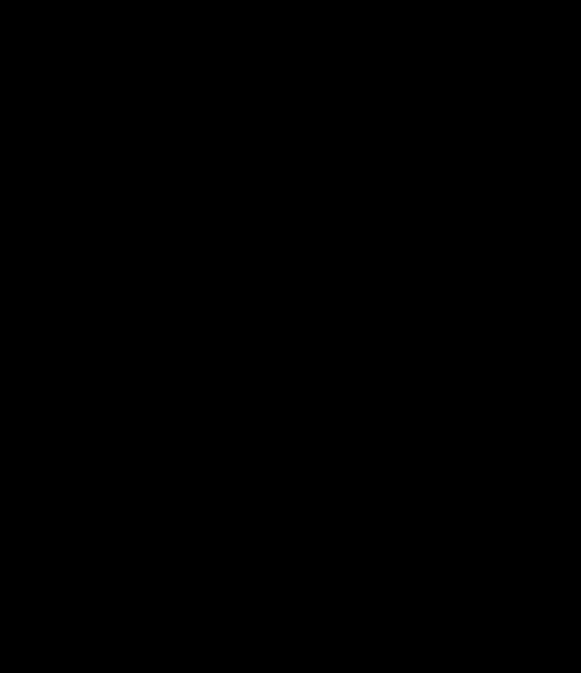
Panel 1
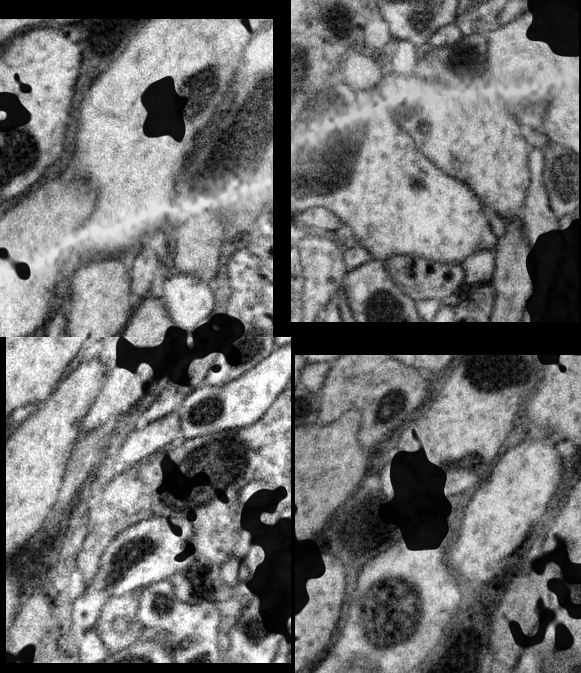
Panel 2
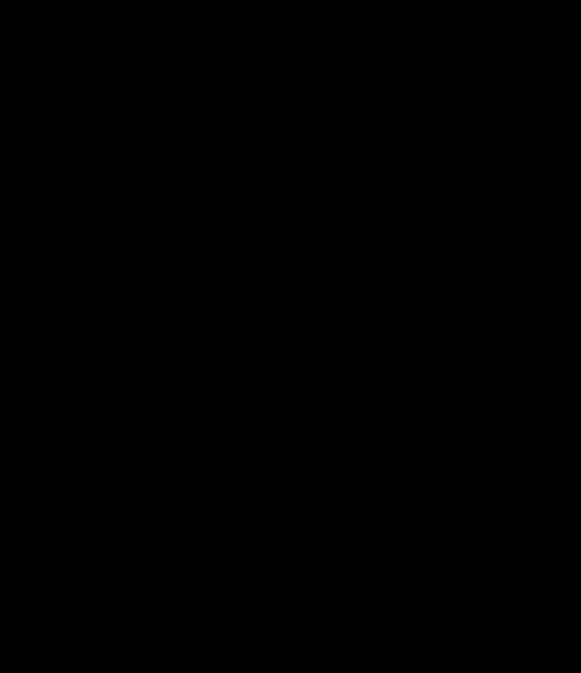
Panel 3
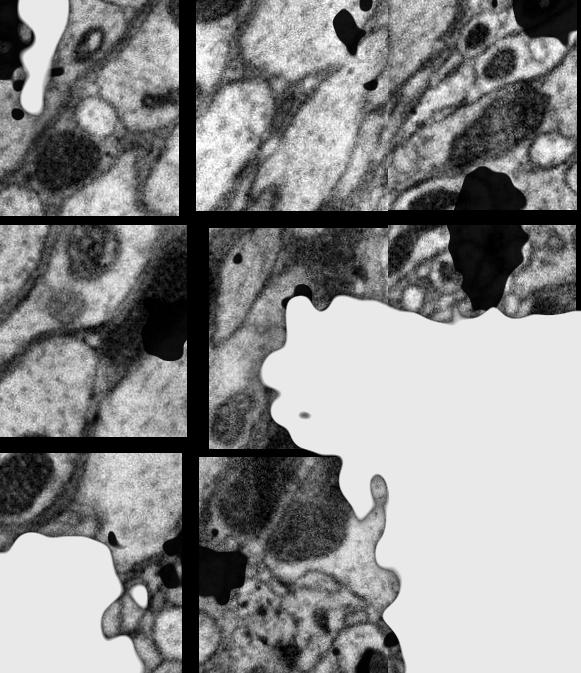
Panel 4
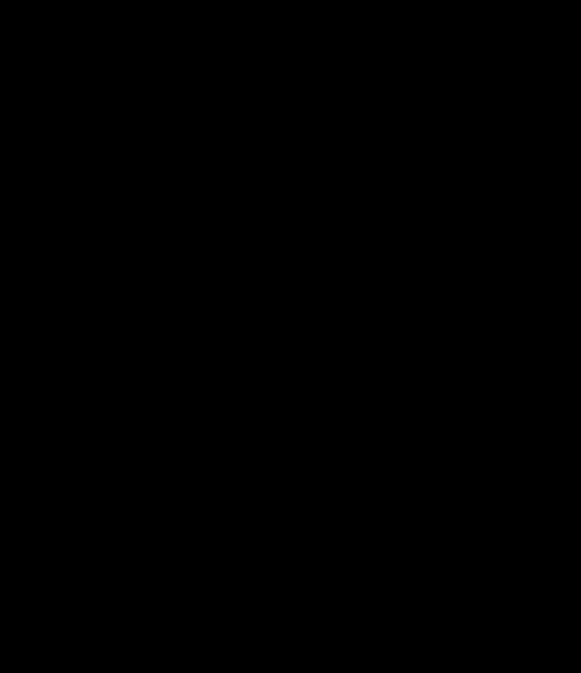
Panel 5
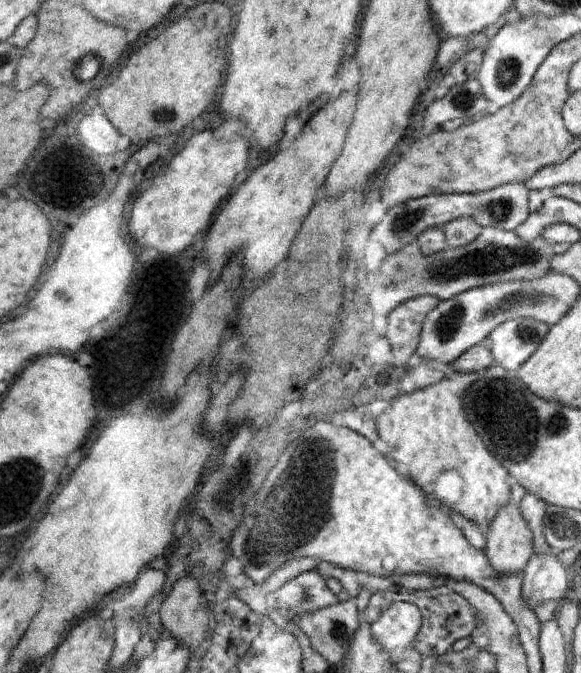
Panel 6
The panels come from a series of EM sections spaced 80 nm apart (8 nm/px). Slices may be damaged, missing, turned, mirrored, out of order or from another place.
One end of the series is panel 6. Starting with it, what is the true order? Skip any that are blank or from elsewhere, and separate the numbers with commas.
6, 4, 2

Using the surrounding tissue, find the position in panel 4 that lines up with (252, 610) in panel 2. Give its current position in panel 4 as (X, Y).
(544, 282)

